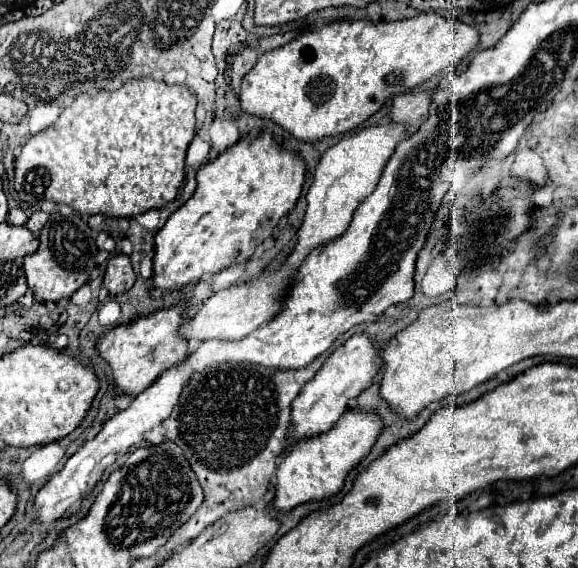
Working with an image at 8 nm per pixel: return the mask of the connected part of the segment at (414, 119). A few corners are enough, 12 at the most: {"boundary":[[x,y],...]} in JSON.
{"boundary":[[406,93],[392,99],[390,121],[414,135],[426,121],[428,93]]}

